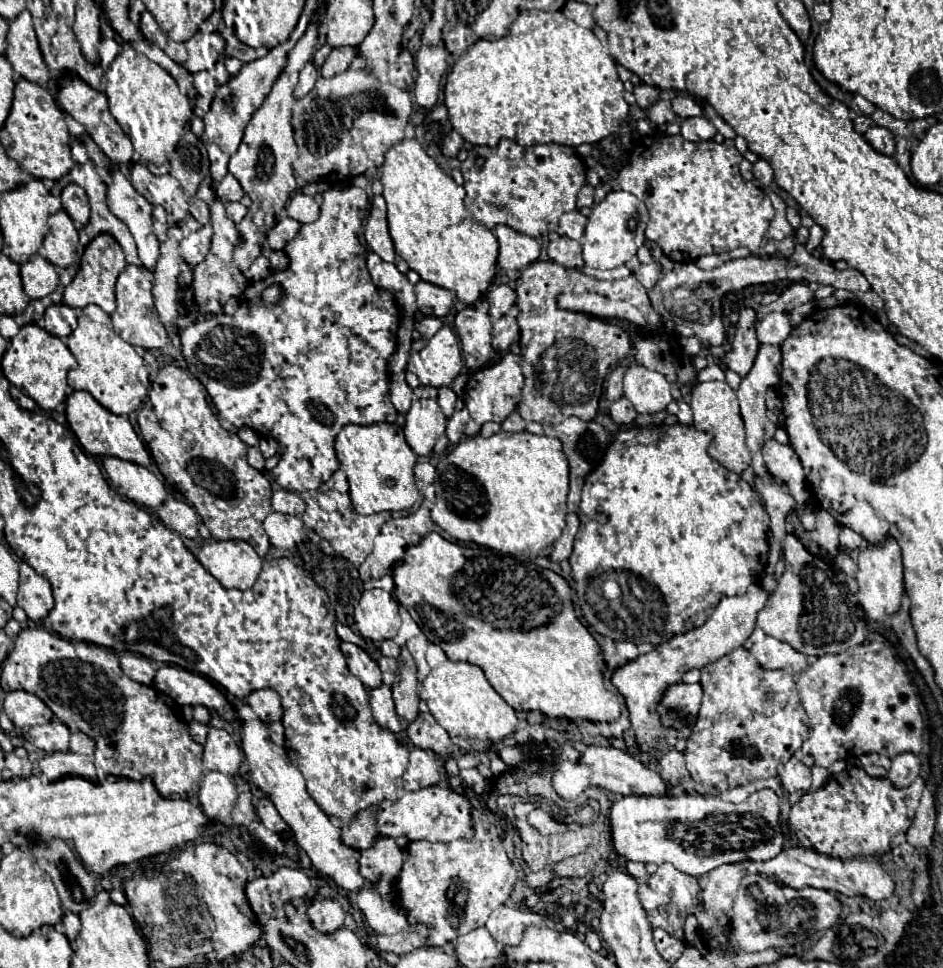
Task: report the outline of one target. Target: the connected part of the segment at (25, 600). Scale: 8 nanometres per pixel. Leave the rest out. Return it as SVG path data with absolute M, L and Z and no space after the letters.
M19 563L17 605L31 621L41 621L53 609L53 593L49 581L35 573L27 563Z

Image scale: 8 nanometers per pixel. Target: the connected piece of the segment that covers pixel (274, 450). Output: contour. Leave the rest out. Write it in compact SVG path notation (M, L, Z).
M263 437L263 439L261 439L259 449L261 449L263 457L267 459L267 457L273 457L273 455L277 455L277 453L279 453L279 443L277 443L273 437Z

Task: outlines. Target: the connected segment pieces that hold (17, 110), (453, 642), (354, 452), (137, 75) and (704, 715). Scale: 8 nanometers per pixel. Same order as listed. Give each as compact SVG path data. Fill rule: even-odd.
M23 79L17 83L15 101L5 121L5 131L9 135L7 155L21 167L21 171L29 173L33 179L57 181L63 175L67 175L75 165L69 155L71 133L65 123L63 111L55 105L55 101L41 85Z
M429 533L427 537L423 537L421 543L417 545L409 545L403 561L399 565L395 565L393 569L393 581L395 581L395 595L399 599L399 603L407 609L407 613L417 621L421 633L431 639L425 651L425 663L431 672L432 657L441 657L441 662L447 661L463 661L463 663L473 663L479 665L489 683L493 685L493 689L503 697L503 701L507 701L507 705L511 705L515 711L537 711L543 713L547 717L559 717L559 719L585 719L585 721L593 721L593 723L609 723L619 719L621 711L619 711L619 703L615 699L615 695L605 687L603 683L603 669L599 667L601 663L601 647L593 638L593 635L585 629L583 623L579 623L579 619L575 617L573 605L571 605L571 589L567 585L567 581L563 577L559 577L557 573L549 571L549 569L539 569L535 567L533 561L521 559L521 557L513 557L513 555L503 555L485 547L461 547L455 545L451 541L445 541L443 537L439 537L437 533Z
M351 423L351 425L345 425L337 435L335 451L337 451L337 459L341 463L341 471L345 473L347 481L349 481L351 505L359 515L409 510L423 501L413 472L417 455L407 445L407 439L399 425L395 425L395 423L371 423L371 425L353 425Z
M125 45L107 71L107 99L111 115L123 133L131 139L135 153L153 165L161 165L171 157L179 137L194 117L190 99L177 89L177 83L145 55Z
M735 649L727 657L717 663L705 665L701 669L701 687L703 687L703 707L691 737L687 739L685 767L691 779L695 779L705 789L725 791L729 785L749 783L755 779L777 777L779 767L799 751L803 739L807 737L807 715L797 699L795 683L799 675L791 675L785 671L765 671L759 667L755 657L747 653L747 649Z

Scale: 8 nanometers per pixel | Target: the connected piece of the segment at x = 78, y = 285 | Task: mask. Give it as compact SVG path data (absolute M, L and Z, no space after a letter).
M107 235L95 237L83 253L81 271L75 275L73 283L65 287L63 303L71 305L75 309L83 309L87 305L97 305L105 313L115 313L115 283L117 283L119 273L123 273L125 267L127 267L127 263L125 263L125 253L121 251L121 247Z

